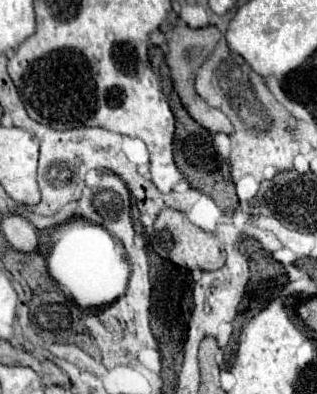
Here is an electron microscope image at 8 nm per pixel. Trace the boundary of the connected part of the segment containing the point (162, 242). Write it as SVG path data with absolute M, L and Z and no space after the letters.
M167 208L167 210L159 212L159 216L155 220L155 234L153 234L151 244L161 258L171 260L173 264L177 264L181 268L187 268L187 270L195 270L195 268L217 270L225 264L225 252L223 252L223 246L217 240L217 236L201 230L195 224L191 224L189 218L179 210Z

